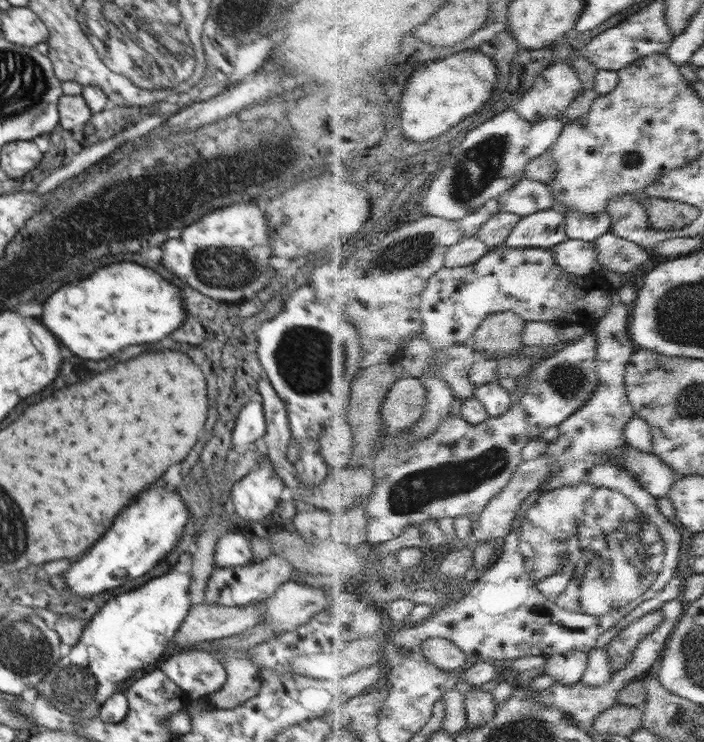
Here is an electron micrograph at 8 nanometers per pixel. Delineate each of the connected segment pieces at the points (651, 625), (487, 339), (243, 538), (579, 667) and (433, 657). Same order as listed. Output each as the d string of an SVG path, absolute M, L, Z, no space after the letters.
M661 609L646 614L644 618L640 618L619 634L608 648L614 674L628 668L642 641L648 640L648 637L654 634L660 625L664 624L664 621L666 621L666 616Z
M512 311L490 314L484 324L472 334L470 346L478 353L489 352L501 360L523 350L527 322Z
M232 529L224 533L214 549L216 568L230 568L252 564L253 552L251 551L251 538L242 530Z
M573 650L564 654L556 654L548 660L545 674L550 674L557 682L574 686L583 681L589 668L590 653Z
M431 638L423 645L423 649L431 664L448 672L463 669L468 662L464 649L444 638Z

